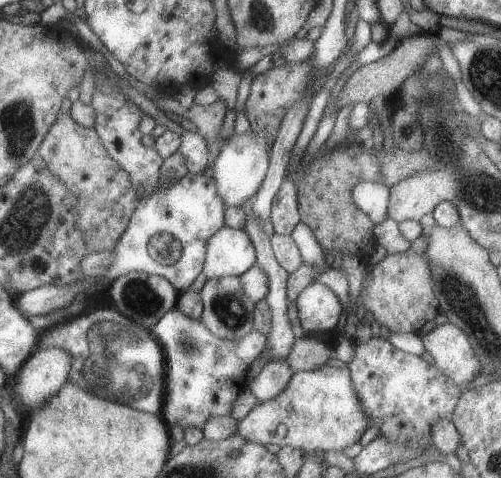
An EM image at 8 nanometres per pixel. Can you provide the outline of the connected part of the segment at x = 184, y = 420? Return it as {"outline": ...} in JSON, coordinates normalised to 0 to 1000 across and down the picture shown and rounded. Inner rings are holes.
{"outline":[[[357,646],[335,649],[317,674],[297,688],[307,709],[317,718],[329,745],[329,828],[321,874],[335,889],[355,889],[363,895],[387,891],[401,900],[407,883],[421,872],[453,870],[463,839],[491,812],[491,782],[503,757],[529,732],[529,703],[503,690],[475,711],[441,711],[421,703],[415,690],[391,672],[373,665]]]}

